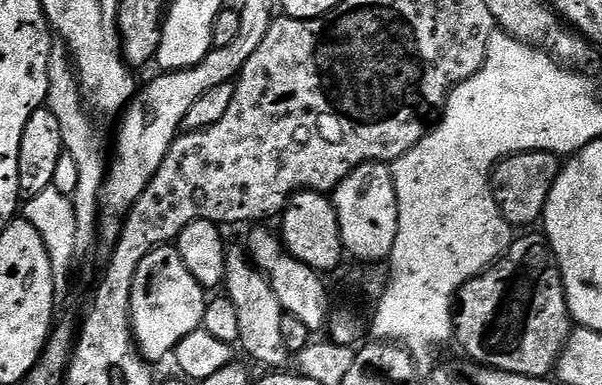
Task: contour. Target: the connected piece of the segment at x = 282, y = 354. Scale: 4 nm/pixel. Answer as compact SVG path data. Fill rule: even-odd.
M230 249L225 256L224 293L229 298L238 316L239 346L242 346L255 361L265 368L285 368L291 355L283 344L283 332L279 329L279 320L283 313L279 300L265 279L264 274L253 265L244 253Z

